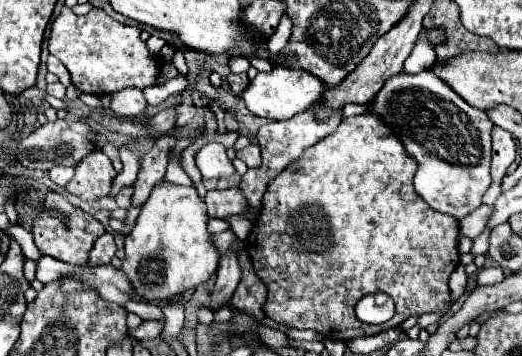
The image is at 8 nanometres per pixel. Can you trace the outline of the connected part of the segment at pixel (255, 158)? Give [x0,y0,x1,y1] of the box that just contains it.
[237,145,261,167]

